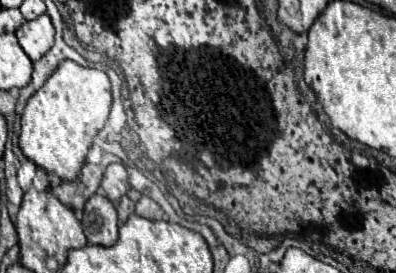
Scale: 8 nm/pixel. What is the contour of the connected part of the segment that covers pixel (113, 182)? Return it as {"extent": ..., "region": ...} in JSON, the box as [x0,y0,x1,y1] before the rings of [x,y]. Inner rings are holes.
{"extent":[102,162,128,202],"region":[[[114,162],[106,168],[104,178],[102,178],[102,188],[104,188],[104,194],[112,202],[116,202],[120,196],[126,194],[126,190],[128,190],[128,172],[126,172],[124,164]]]}

